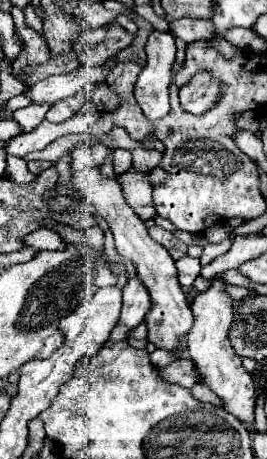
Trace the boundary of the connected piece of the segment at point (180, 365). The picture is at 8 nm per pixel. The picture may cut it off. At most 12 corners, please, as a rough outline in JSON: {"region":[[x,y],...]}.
{"region":[[189,357],[161,369],[169,383],[193,387],[201,383]]}

